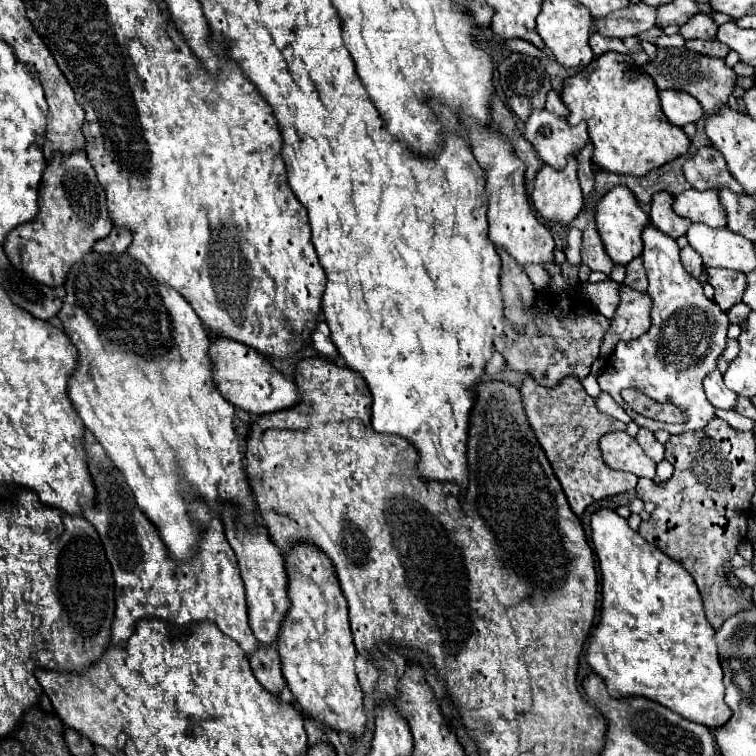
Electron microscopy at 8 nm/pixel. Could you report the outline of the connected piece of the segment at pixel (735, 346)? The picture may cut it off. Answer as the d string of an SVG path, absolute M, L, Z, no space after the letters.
M729 340L729 342L727 342L727 348L725 348L725 352L723 352L723 356L719 358L719 364L717 364L719 372L725 374L727 368L729 368L729 364L731 364L737 356L739 356L739 342L737 342L737 340Z

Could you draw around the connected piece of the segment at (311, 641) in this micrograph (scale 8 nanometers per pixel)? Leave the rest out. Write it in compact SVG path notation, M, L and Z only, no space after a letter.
M311 542L293 544L283 558L285 558L285 570L289 576L289 616L285 616L285 624L281 624L281 636L277 638L283 678L303 712L317 716L323 726L329 726L337 732L343 730L351 738L357 738L365 732L367 716L363 712L363 692L353 666L357 652L355 652L355 644L349 628L347 600L339 588L335 568L327 558L327 554L319 552L319 548Z

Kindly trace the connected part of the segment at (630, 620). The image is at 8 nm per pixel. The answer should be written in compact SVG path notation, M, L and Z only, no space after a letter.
M599 508L591 516L591 542L601 568L601 618L595 626L585 660L599 674L613 698L645 696L669 710L685 716L687 720L719 728L731 718L731 710L723 702L723 670L719 664L715 630L709 626L703 602L691 574L665 556L657 546L631 530L627 520L611 508Z

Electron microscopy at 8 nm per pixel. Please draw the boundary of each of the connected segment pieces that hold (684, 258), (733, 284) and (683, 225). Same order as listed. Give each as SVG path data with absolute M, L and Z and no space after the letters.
M685 246L683 250L681 250L681 264L683 264L683 268L691 274L691 276L695 276L695 278L699 278L701 276L701 256L697 256L697 252L693 252L693 248L691 246Z
M709 268L707 282L715 288L715 302L723 312L729 312L735 304L741 302L743 292L747 288L747 276L737 270L721 270Z
M657 192L653 196L653 202L651 202L651 210L649 210L649 216L651 216L651 224L665 232L667 236L671 238L679 238L683 234L687 234L689 230L689 220L687 218L681 218L673 212L671 208L673 204L673 194L671 192Z

